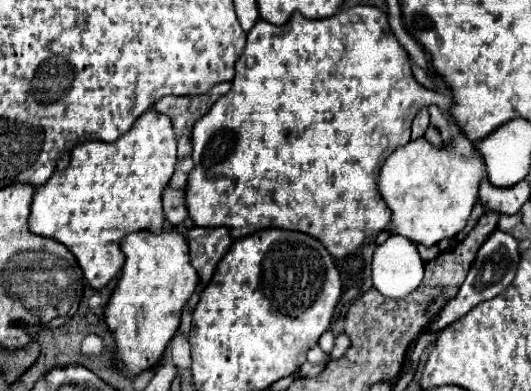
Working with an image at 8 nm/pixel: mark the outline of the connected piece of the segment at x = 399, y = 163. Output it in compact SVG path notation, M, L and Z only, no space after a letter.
M466 135L452 137L440 149L424 137L412 139L398 147L380 169L380 195L392 209L388 231L408 237L414 243L434 245L460 233L478 201L480 181L488 179L484 161Z

